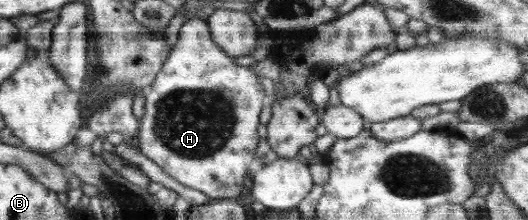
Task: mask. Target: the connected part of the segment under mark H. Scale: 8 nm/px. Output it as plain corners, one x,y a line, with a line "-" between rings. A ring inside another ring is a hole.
190,17
188,21
185,21
182,27
179,29
179,36
176,44
171,49
169,56
164,61
160,71
156,74
154,81
143,92
145,100
144,115
140,118
139,123
139,150
142,155
146,155
148,159
152,159
156,165
159,165
163,171
170,177
178,180
182,186
198,190
212,200
237,198
240,196
240,191
243,190
243,181
249,175
248,165
252,163
254,159
254,153
258,147
258,141
262,135
258,127
260,112
263,110
262,101
266,97
264,88
260,84
260,80
256,74
250,69
250,67
244,67
236,63
236,60
227,53
224,53
220,49
220,46
214,43
211,37
211,31
207,25
207,21
204,19
198,19
198,17

